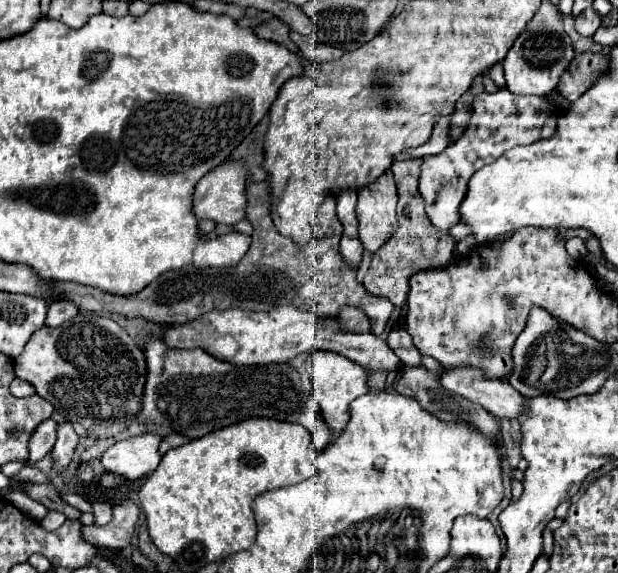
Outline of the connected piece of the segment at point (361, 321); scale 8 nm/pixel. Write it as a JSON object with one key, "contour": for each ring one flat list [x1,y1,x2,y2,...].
{"contour":[[349,305,341,307,337,323,341,329,351,331,351,333,369,333,371,329,369,317,361,309]]}

